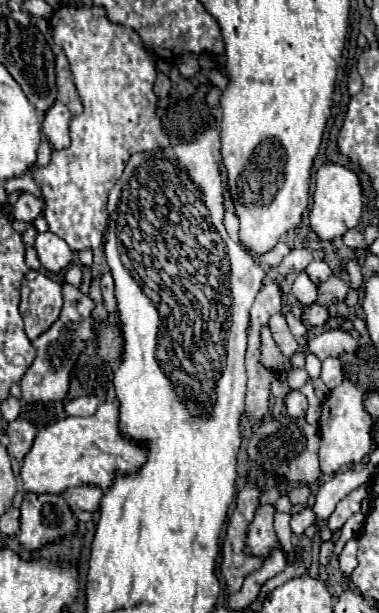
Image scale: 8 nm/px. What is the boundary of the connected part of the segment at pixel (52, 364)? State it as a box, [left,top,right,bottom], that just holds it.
[20,284,94,402]

